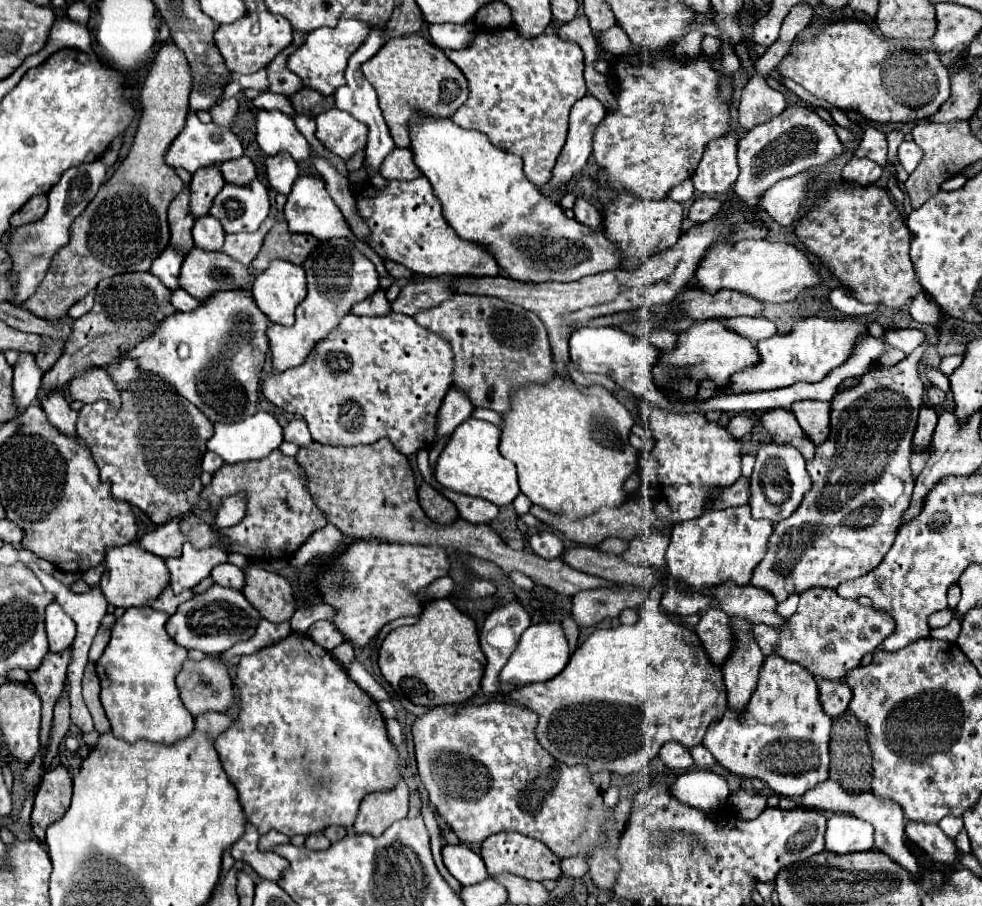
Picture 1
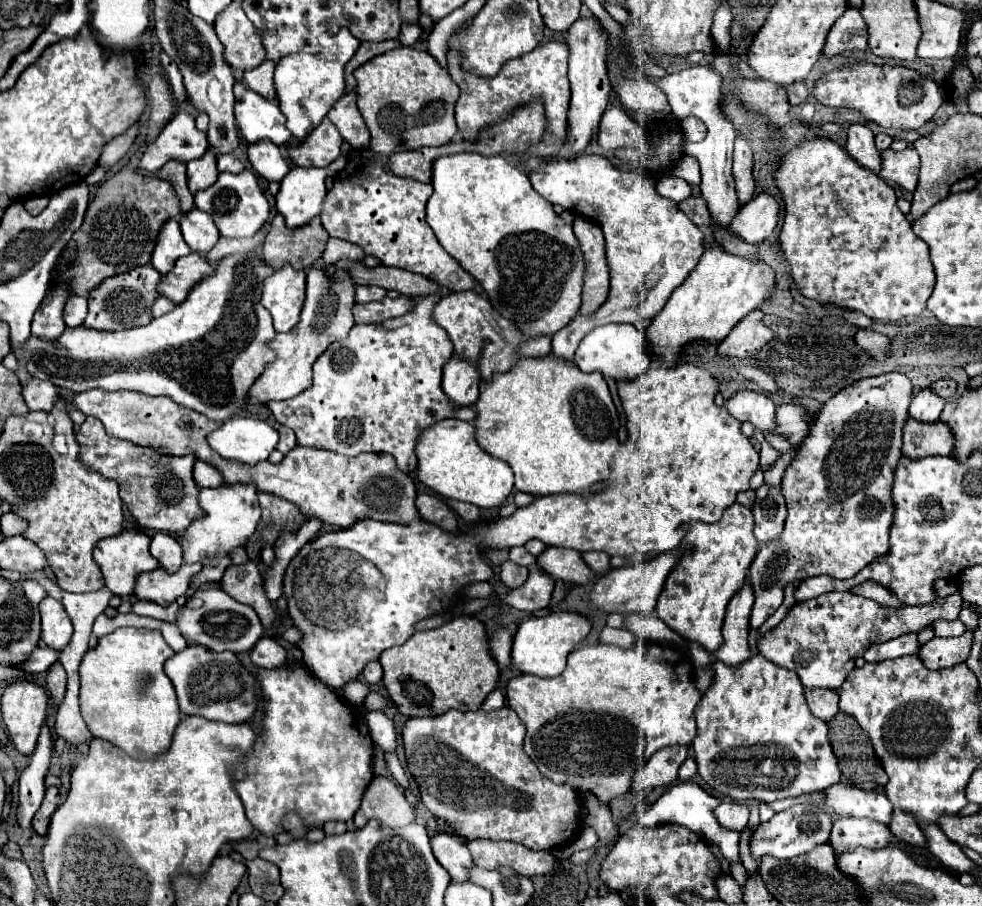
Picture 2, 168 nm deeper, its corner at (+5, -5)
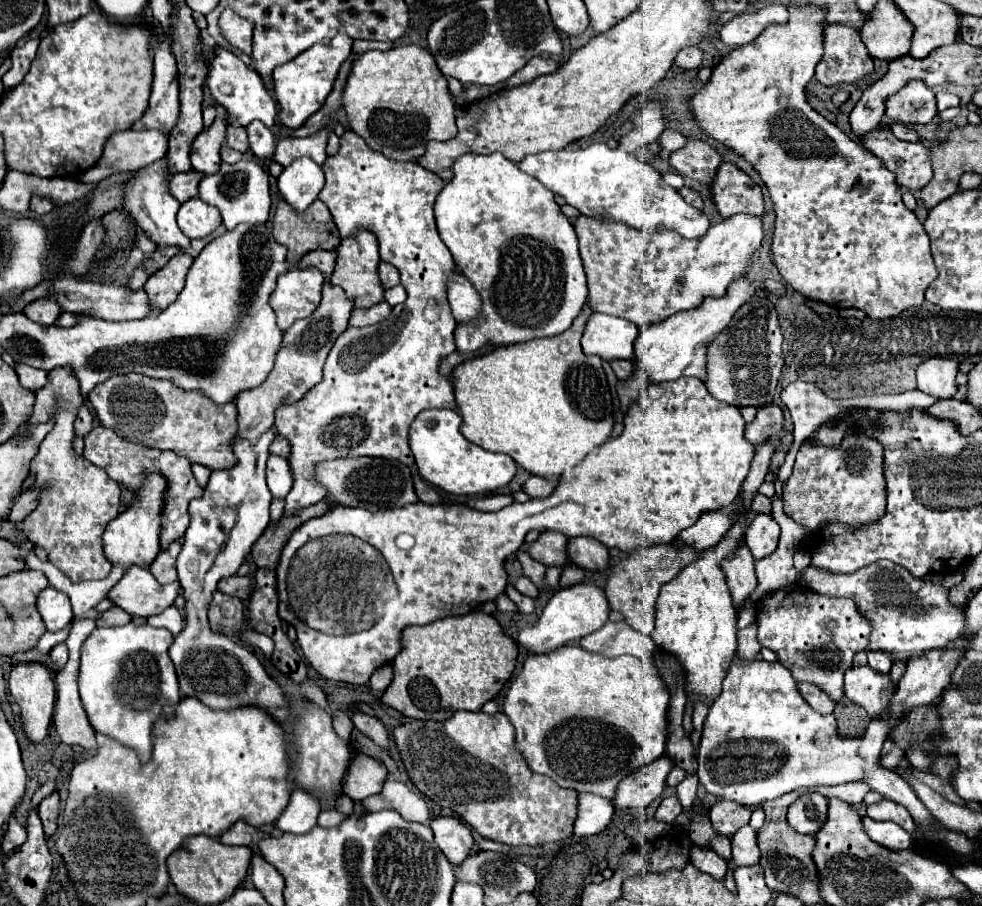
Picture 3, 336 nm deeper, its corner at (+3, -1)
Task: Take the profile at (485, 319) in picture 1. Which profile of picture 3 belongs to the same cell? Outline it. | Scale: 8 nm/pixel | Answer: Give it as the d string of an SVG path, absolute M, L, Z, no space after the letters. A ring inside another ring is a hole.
M454 272L448 282L448 302L452 306L452 316L458 324L474 322L482 312L482 300L476 288L460 272Z

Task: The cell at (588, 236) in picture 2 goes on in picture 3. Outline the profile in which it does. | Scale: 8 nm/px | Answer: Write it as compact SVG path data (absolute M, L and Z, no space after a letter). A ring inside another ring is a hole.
M586 304L564 334L502 346L490 354L458 364L454 368L454 394L462 416L462 434L484 450L508 454L518 466L540 478L560 478L564 472L574 470L592 450L608 442L614 418L602 360L598 356L584 356L580 348L582 332L592 314L594 310Z

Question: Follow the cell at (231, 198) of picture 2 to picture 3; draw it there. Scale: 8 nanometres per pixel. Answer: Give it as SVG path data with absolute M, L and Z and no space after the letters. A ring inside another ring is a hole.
M240 160L236 164L222 164L218 174L204 176L198 186L198 196L210 206L216 206L222 214L226 230L234 230L238 224L264 224L270 216L270 186L268 176L258 162Z

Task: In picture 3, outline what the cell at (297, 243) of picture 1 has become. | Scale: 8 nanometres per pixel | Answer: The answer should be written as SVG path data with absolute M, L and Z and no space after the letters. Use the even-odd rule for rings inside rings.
M280 200L278 206L276 206L274 220L272 220L272 236L278 244L288 248L286 262L288 262L290 268L296 268L304 254L308 254L312 250L318 250L318 248L336 250L336 246L342 242L342 238L338 234L338 228L336 228L332 216L330 216L330 210L320 200L314 200L304 212L294 212L288 202Z

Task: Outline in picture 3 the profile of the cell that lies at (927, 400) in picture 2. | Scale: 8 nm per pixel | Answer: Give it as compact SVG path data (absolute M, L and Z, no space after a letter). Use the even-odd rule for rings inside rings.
M932 358L924 360L916 370L918 390L924 394L932 394L938 400L954 398L956 394L956 374L958 362L948 358Z

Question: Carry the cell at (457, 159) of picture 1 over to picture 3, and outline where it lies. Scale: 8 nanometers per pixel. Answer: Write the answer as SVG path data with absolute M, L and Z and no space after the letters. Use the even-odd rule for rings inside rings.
M500 152L488 154L488 156L464 154L458 160L454 160L454 164L452 164L452 178L446 182L446 186L440 190L440 194L436 198L434 216L436 216L440 238L448 246L450 254L454 256L456 266L476 286L476 290L480 292L480 298L482 298L484 320L478 320L476 324L458 324L458 328L454 332L458 354L476 354L486 344L516 344L516 342L528 342L528 340L534 340L534 338L550 338L550 336L566 332L572 326L574 318L580 314L580 310L584 308L586 298L588 298L584 267L582 260L580 260L580 254L578 254L578 238L576 238L572 222L560 212L560 206L554 202L554 194L548 188L544 188L536 178L524 174L512 160L504 158Z

